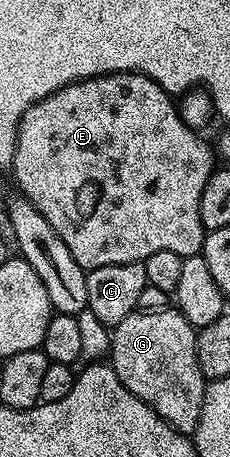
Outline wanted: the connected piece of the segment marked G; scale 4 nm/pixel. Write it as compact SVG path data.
M167 308L156 312L138 310L124 316L124 320L120 320L120 324L113 327L110 335L108 362L114 367L116 376L122 381L124 388L128 388L128 392L144 400L144 404L154 409L174 430L187 436L193 435L200 420L208 379L203 376L198 363L196 327L178 309Z

